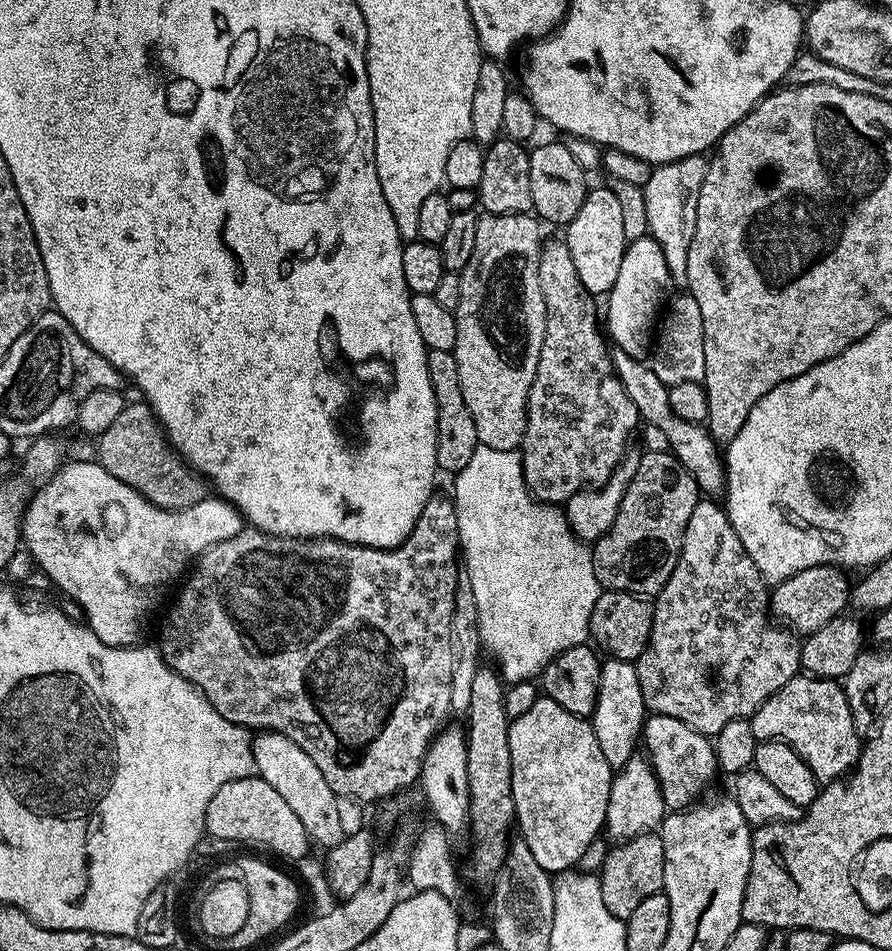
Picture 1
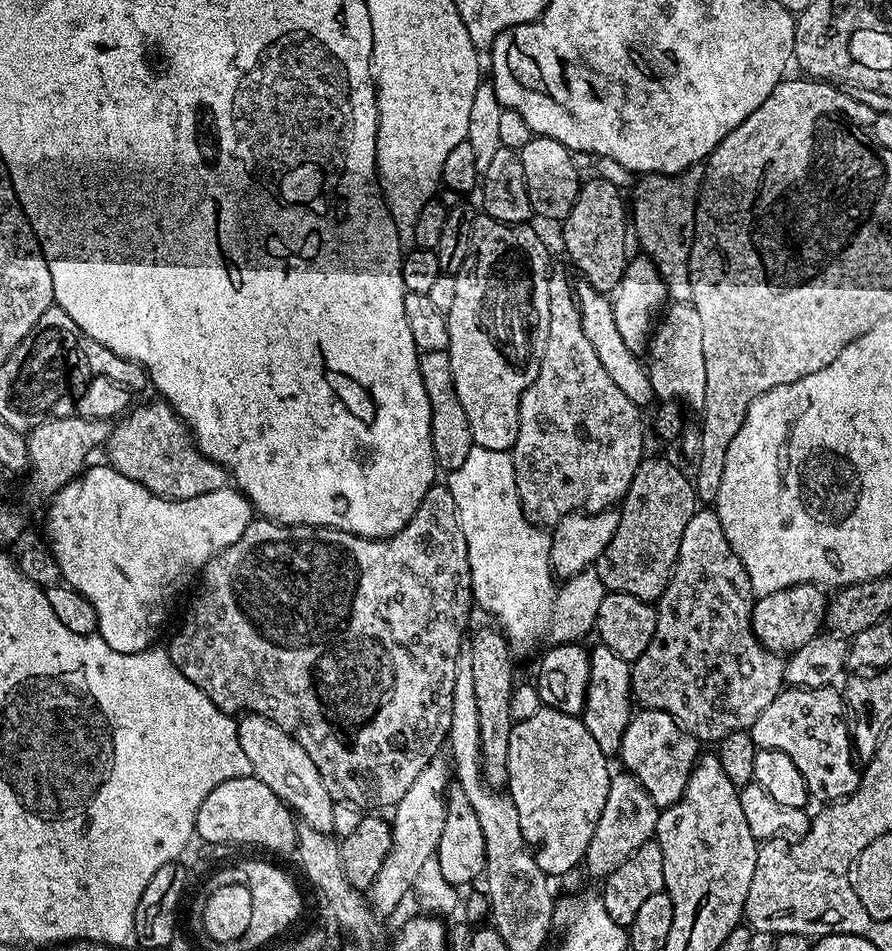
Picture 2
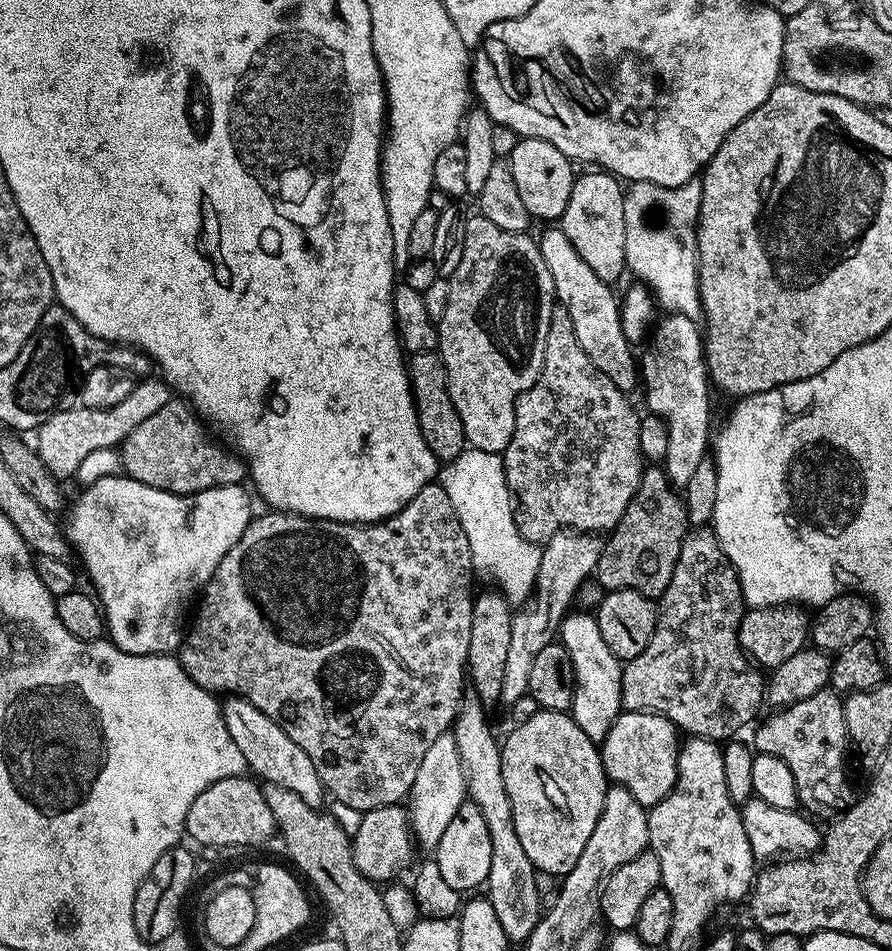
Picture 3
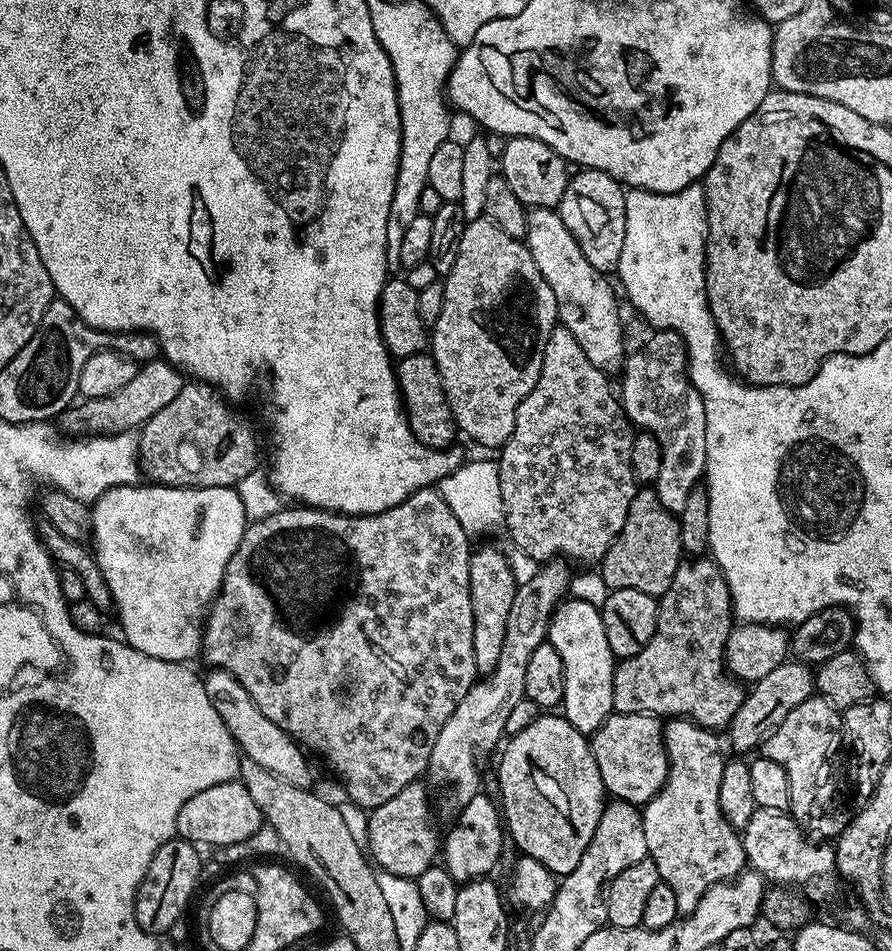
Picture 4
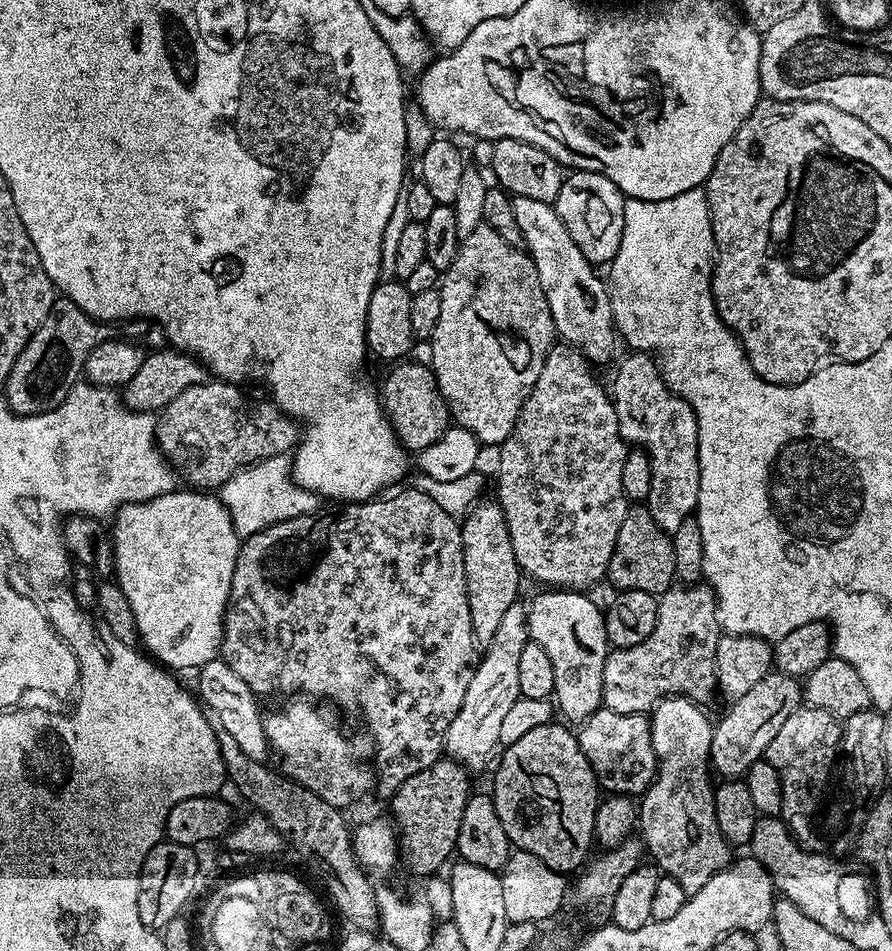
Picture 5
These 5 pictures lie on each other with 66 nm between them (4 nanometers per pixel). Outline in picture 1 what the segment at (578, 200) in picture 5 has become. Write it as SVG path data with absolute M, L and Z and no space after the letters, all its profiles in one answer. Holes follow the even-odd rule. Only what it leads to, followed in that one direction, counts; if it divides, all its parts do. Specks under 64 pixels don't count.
M610 186L604 188L589 187L584 196L578 214L563 229L563 243L568 245L570 258L578 269L578 278L586 286L593 298L603 297L618 279L618 269L622 267L622 254L627 250L629 241L625 235L625 223L622 222L622 207L618 197Z

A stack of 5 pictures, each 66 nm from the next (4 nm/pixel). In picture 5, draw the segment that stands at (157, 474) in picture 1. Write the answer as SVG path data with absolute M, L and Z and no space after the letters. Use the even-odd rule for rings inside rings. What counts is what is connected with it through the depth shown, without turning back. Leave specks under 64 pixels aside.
M208 378L198 386L182 390L182 394L178 394L178 398L174 398L174 402L167 404L159 413L156 442L160 445L164 459L178 473L179 479L188 483L185 485L196 490L216 490L241 468L247 468L259 460L291 453L295 449L298 443L297 421L287 416L271 399L251 400L240 388L243 387L226 380Z

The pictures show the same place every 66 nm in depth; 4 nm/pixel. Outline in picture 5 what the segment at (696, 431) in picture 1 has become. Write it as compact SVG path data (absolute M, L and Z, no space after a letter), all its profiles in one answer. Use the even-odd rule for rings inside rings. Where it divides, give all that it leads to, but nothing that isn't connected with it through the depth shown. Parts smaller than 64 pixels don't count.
M512 196L512 209L514 210L514 219L518 222L518 230L522 230L524 235L523 247L531 256L534 266L538 270L538 282L546 294L546 302L550 306L552 321L556 327L557 337L563 343L572 345L584 355L584 359L593 365L604 364L616 352L618 345L618 333L616 324L612 320L612 307L608 290L603 279L596 277L597 269L588 263L582 250L574 246L574 238L566 234L566 226L562 226L562 218L558 218L555 207L546 202L537 202L534 198L522 198L521 196Z

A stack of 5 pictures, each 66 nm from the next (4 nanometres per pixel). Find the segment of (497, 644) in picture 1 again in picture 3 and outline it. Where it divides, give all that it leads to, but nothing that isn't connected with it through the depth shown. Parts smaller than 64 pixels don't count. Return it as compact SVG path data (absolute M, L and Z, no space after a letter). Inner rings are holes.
M469 447L460 453L458 459L443 465L438 483L444 487L446 494L450 494L458 522L462 522L462 530L466 530L466 538L472 543L475 575L493 580L497 584L493 585L509 605L523 605L536 587L540 548L524 540L516 525L514 497L506 482L503 455Z

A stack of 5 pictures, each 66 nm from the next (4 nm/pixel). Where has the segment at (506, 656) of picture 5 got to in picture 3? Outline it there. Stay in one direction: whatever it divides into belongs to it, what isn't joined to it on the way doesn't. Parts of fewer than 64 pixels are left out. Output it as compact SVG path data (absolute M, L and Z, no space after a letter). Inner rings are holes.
M574 528L558 530L540 548L540 565L536 575L536 587L533 588L530 599L519 610L513 611L512 625L510 626L510 651L506 658L506 679L502 682L500 700L511 706L518 702L518 698L528 695L530 682L530 669L534 667L534 658L548 644L557 639L558 629L565 616L569 615L572 599L576 591L584 584L584 579L591 577L598 566L598 558L604 549L605 537L594 532L577 532ZM451 731L443 732L435 741L422 762L418 765L418 775L414 778L414 786L406 800L408 822L412 826L415 843L428 851L435 853L440 847L442 834L446 834L446 826L454 822L454 814L469 799L466 774L463 773L462 758Z

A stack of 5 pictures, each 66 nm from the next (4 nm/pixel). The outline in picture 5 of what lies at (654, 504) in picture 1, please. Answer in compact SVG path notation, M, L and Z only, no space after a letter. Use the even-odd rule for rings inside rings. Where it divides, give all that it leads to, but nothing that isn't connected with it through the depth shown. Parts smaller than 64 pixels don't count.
M647 506L629 507L622 530L618 530L618 542L614 542L614 554L610 554L606 580L613 584L613 589L626 592L642 590L663 594L673 587L676 571L672 537L654 522Z

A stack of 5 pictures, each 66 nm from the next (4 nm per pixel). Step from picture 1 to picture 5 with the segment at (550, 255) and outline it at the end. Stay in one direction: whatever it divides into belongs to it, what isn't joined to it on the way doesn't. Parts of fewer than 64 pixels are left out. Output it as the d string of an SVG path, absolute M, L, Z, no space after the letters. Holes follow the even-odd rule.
M563 342L553 343L546 354L542 374L538 374L538 382L534 382L534 390L526 398L522 410L518 414L518 422L511 434L499 445L500 473L496 476L496 492L500 508L504 512L504 521L510 530L510 546L514 546L514 558L518 562L521 573L525 577L533 576L541 580L544 586L559 586L564 590L588 590L591 584L603 581L608 574L610 554L614 554L614 542L618 542L618 530L622 530L622 522L626 518L630 501L622 490L622 466L626 463L629 445L624 443L618 430L618 414L612 405L612 397L598 381L592 377L593 365L584 359L572 345Z

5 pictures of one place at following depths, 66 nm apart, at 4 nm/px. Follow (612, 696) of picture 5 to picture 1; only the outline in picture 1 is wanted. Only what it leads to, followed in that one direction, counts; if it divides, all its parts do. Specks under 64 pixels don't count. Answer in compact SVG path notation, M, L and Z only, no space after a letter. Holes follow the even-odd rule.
M715 499L697 500L694 514L690 514L690 522L686 522L678 562L666 586L654 598L650 642L634 662L645 709L658 716L678 718L678 722L686 722L686 726L709 738L714 738L726 722L751 717L766 698L801 671L801 641L770 619L770 592L766 581L750 554L746 554L738 534L734 534L727 511L712 500Z

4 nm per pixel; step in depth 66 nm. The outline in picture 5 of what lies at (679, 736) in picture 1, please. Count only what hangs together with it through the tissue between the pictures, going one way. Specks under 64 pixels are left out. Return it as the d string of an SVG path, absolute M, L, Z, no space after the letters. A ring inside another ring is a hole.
M601 707L578 728L578 739L586 762L590 762L597 785L605 793L629 798L643 797L656 779L656 755L650 738L650 720L647 715L627 716Z

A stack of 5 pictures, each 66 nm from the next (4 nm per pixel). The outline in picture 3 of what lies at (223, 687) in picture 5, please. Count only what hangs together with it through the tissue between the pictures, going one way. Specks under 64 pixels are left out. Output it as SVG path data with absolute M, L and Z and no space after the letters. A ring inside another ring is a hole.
M243 698L225 699L222 711L226 730L230 730L230 738L234 738L234 746L242 750L245 765L251 771L253 768L261 781L277 784L286 790L294 790L294 794L298 794L302 802L310 802L310 806L315 808L323 805L326 789L318 778L318 770L314 770L314 762L310 762L310 754L306 754L306 750L302 750L302 746L298 746L298 742L294 742L294 738L290 738L286 730L282 730L282 726L266 718L266 714L258 710L258 706Z

